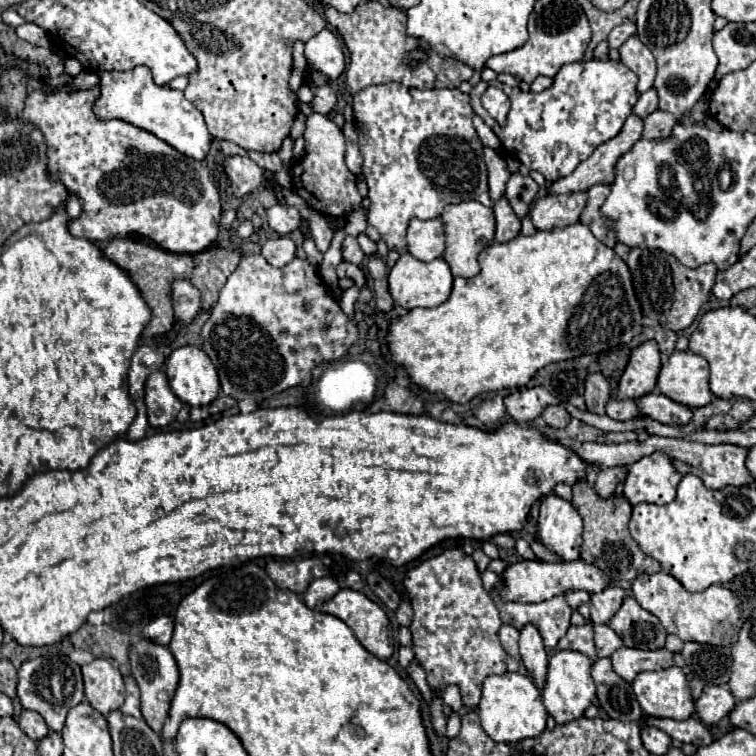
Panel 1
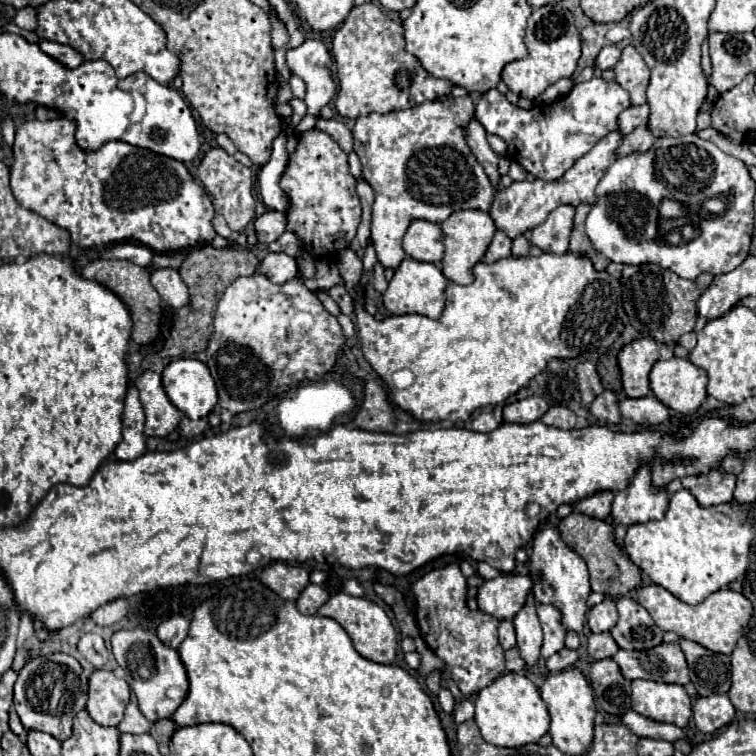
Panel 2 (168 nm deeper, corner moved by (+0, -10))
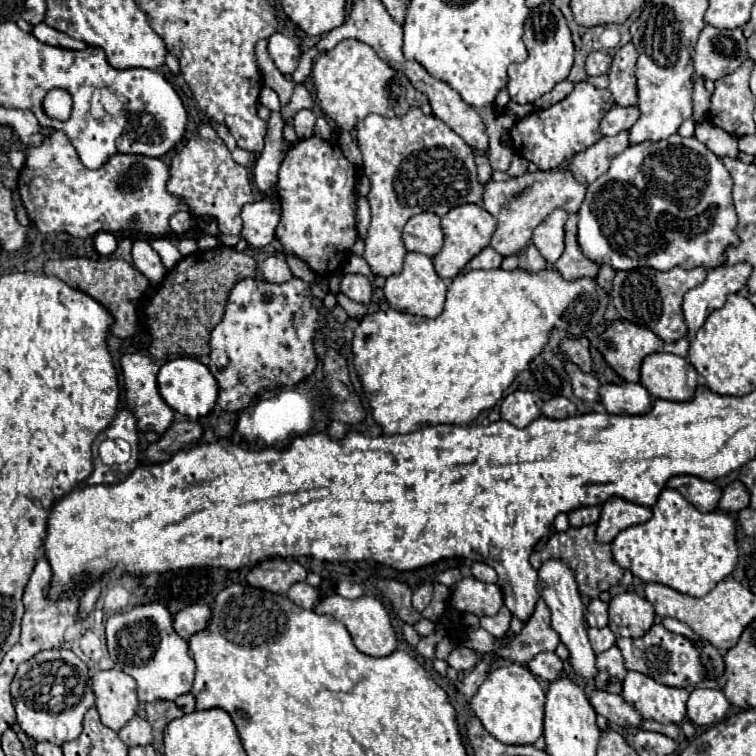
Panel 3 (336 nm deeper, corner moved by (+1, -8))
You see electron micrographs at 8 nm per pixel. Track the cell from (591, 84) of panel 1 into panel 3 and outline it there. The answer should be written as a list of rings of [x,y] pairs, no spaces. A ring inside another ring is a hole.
[[[591,82],[575,84],[573,92],[565,96],[561,102],[553,104],[551,108],[535,110],[529,116],[515,122],[515,126],[511,128],[511,140],[515,152],[525,156],[539,170],[553,170],[561,166],[569,156],[583,152],[585,148],[589,148],[601,138],[599,122],[605,116],[603,110],[605,102],[613,104],[609,90],[599,90]]]

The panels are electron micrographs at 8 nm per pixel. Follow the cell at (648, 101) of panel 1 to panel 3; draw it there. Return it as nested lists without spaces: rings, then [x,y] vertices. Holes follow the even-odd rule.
[[[613,106],[601,120],[601,132],[605,136],[615,136],[621,130],[629,130],[639,118],[639,110],[635,106],[623,108],[623,106]]]

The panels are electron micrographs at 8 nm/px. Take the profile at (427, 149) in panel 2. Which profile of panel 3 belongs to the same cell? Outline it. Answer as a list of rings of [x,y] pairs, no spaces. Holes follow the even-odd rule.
[[[411,108],[399,118],[369,114],[357,124],[357,142],[363,154],[363,172],[371,180],[371,224],[363,238],[363,258],[375,276],[387,278],[403,268],[407,250],[401,232],[411,216],[421,212],[443,216],[455,206],[477,204],[481,202],[483,186],[477,180],[469,144],[433,114],[425,116],[421,108]]]

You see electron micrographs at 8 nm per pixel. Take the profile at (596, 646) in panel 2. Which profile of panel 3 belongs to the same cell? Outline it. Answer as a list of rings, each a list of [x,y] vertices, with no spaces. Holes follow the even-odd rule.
[[[605,626],[605,628],[589,628],[589,642],[595,650],[595,654],[601,654],[605,650],[609,650],[611,646],[615,646],[617,636]]]

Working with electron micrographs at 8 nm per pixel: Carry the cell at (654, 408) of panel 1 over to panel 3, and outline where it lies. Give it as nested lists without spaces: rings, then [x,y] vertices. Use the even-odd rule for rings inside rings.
[[[601,384],[599,400],[609,414],[645,414],[651,396],[643,384]]]

